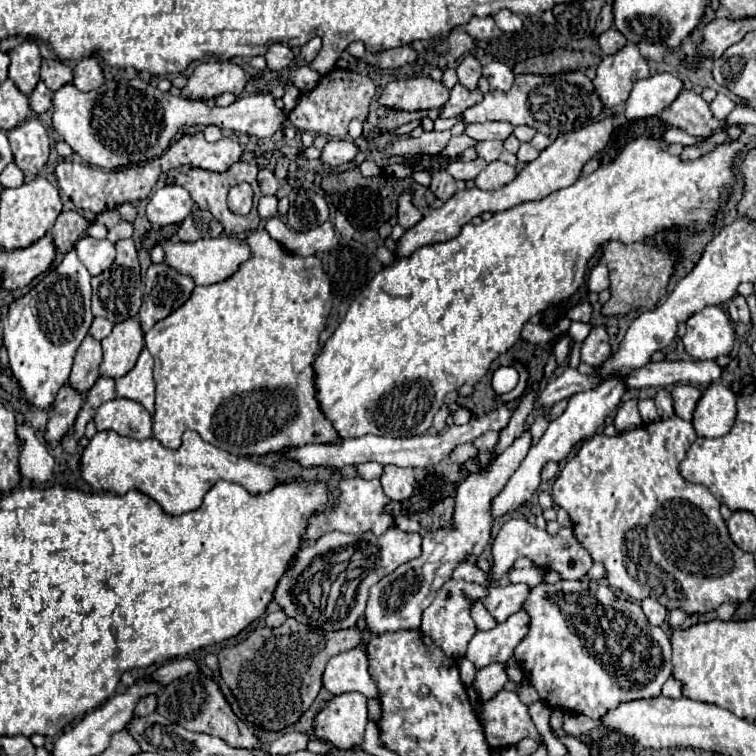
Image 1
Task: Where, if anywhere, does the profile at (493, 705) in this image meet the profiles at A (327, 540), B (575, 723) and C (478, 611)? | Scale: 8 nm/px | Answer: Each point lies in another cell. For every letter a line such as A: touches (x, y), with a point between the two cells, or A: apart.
A: apart
B: apart
C: apart

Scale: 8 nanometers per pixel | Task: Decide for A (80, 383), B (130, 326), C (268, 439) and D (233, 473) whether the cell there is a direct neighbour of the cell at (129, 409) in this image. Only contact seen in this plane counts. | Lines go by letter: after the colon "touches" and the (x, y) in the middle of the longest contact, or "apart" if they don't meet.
A: apart
B: apart
C: touches (151, 425)
D: touches (124, 435)

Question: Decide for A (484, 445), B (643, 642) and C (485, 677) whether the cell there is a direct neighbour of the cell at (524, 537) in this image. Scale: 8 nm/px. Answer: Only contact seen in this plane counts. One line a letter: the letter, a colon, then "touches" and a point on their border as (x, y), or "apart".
A: apart
B: touches (574, 579)
C: apart

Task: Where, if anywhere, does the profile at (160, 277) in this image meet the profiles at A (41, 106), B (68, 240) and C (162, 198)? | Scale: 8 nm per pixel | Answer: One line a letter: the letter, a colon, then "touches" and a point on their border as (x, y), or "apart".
A: apart
B: apart
C: apart

